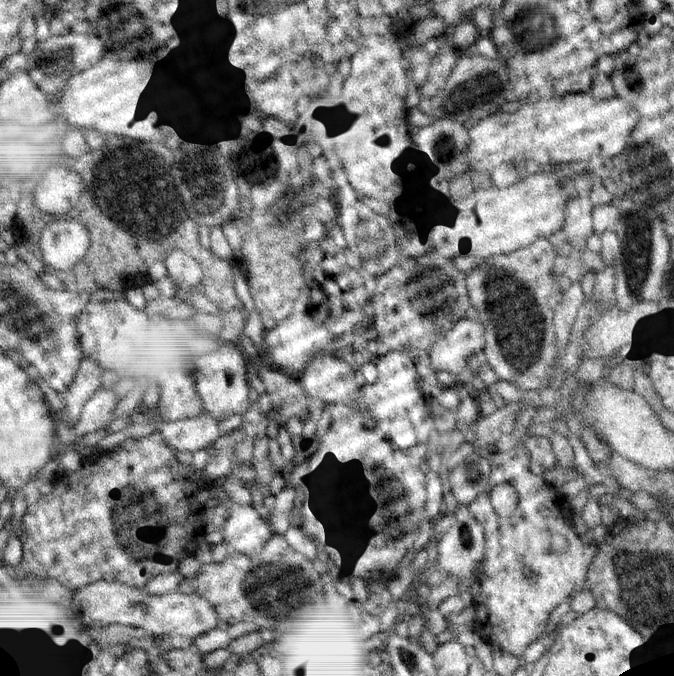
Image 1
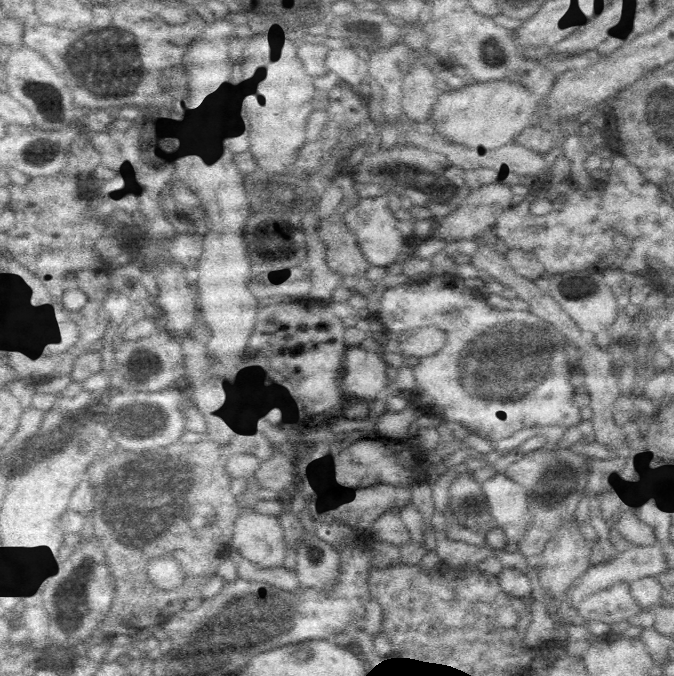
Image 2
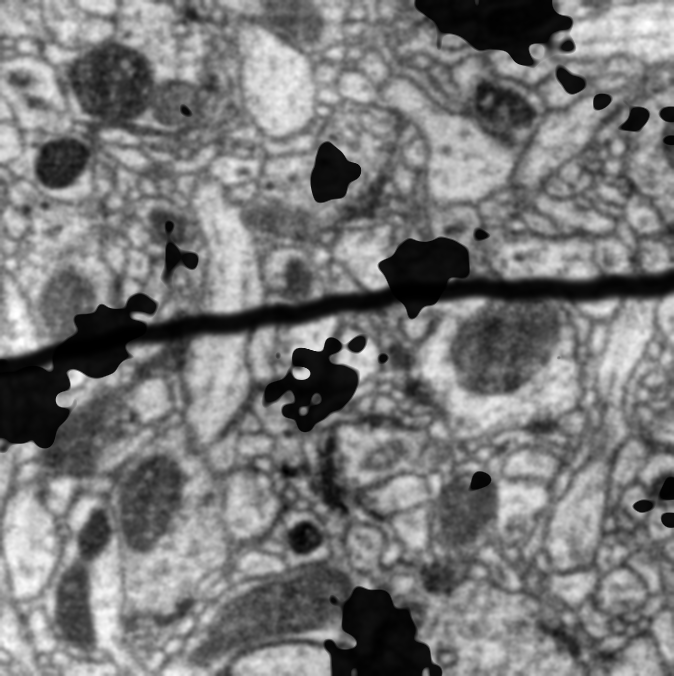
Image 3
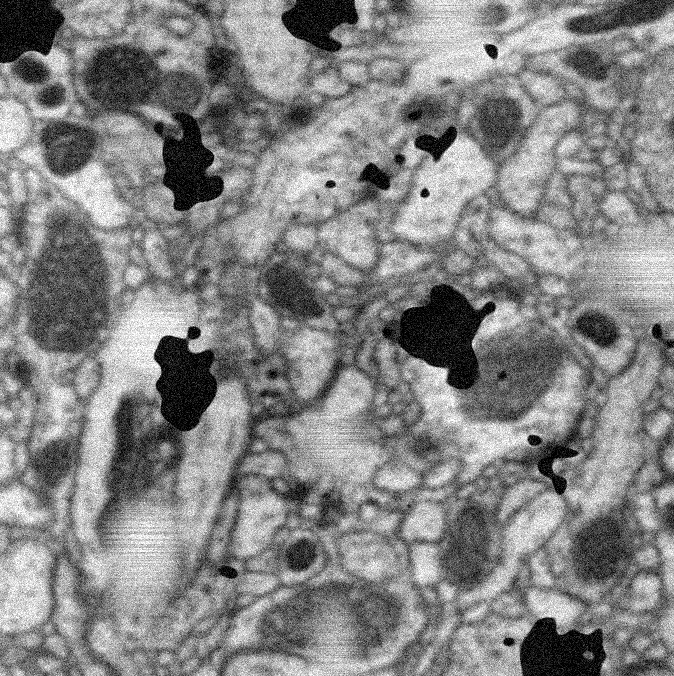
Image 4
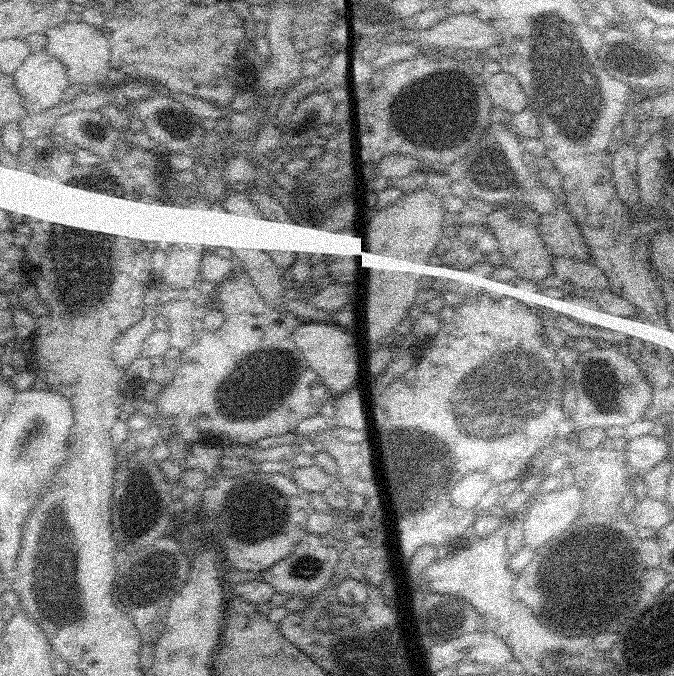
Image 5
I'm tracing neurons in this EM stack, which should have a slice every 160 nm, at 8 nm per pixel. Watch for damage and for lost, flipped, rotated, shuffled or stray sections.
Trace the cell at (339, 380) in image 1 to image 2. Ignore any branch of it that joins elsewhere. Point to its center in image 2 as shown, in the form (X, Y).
(364, 377)

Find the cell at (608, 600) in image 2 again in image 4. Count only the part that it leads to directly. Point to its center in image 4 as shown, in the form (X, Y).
(646, 590)

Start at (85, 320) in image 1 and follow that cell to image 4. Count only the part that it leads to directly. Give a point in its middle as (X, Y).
(262, 512)

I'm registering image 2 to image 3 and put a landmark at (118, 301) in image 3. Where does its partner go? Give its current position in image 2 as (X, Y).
(115, 280)

